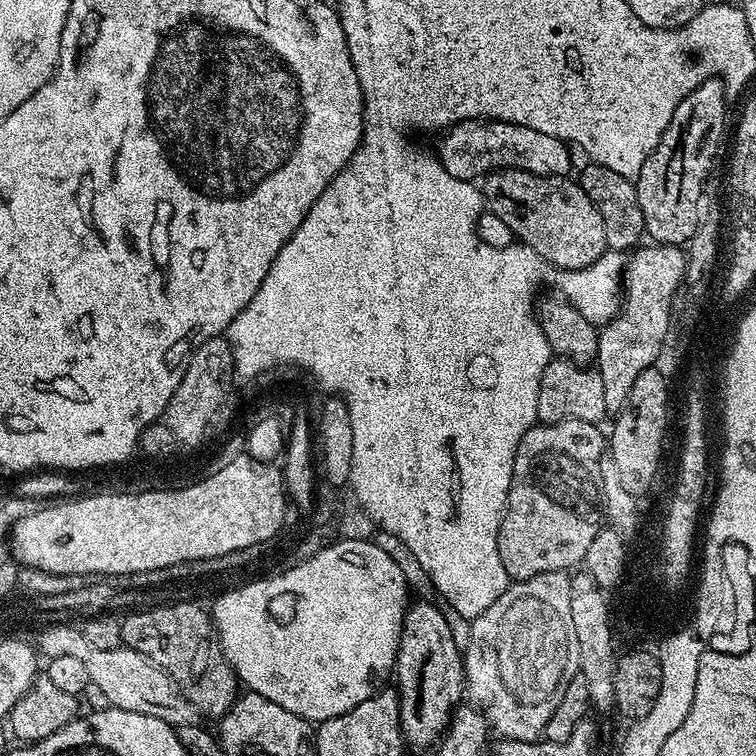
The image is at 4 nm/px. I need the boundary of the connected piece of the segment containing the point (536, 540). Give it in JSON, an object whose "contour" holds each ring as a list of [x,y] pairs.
{"contour":[[[563,420],[557,424],[541,424],[537,422],[532,425],[530,430],[526,430],[526,434],[522,434],[522,442],[518,442],[518,450],[514,454],[512,485],[508,491],[508,506],[504,509],[504,517],[498,530],[498,558],[502,558],[502,566],[506,566],[506,574],[508,575],[509,581],[529,580],[538,574],[575,569],[577,565],[583,561],[586,550],[590,550],[590,542],[594,542],[594,538],[601,530],[602,521],[605,519],[601,461],[604,460],[606,456],[606,436],[605,433],[603,436],[603,434],[599,432],[600,430],[597,425],[591,424],[590,422]]]}

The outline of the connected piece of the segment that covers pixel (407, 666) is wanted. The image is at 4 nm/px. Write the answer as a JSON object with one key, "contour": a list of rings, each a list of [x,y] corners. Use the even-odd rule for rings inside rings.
{"contour":[[[428,600],[409,603],[396,655],[394,684],[400,698],[400,729],[409,749],[428,750],[439,744],[466,692],[461,645],[456,645],[452,624],[444,617],[445,609],[436,604]]]}

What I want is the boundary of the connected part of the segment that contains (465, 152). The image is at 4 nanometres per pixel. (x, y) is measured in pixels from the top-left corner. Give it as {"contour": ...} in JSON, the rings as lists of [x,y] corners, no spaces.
{"contour":[[[463,120],[447,129],[439,140],[438,155],[442,166],[459,180],[476,182],[499,168],[517,168],[539,176],[568,176],[571,173],[572,156],[560,141],[563,139],[540,126],[501,120]]]}

